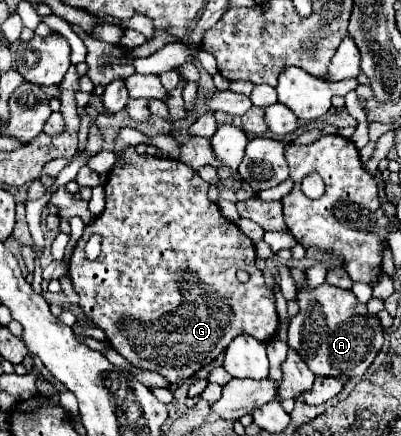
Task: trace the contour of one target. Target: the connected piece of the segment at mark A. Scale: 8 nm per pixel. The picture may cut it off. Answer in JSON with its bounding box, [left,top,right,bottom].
[288,282,384,376]

